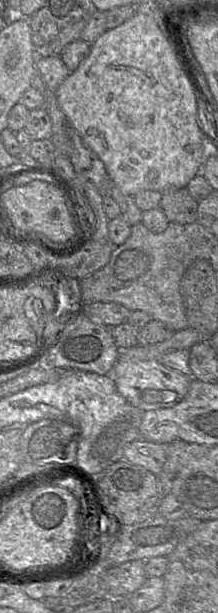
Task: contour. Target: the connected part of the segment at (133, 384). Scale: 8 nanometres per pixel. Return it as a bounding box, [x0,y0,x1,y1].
[111,360,192,412]

